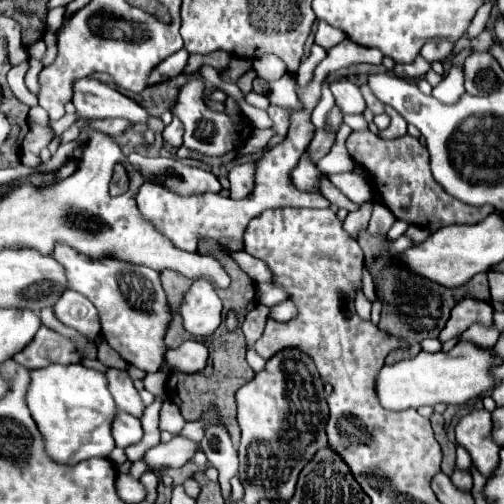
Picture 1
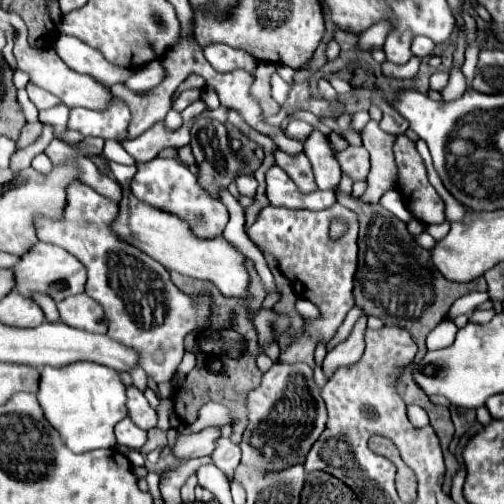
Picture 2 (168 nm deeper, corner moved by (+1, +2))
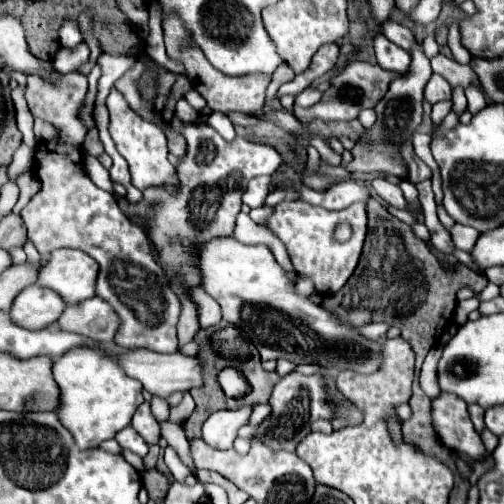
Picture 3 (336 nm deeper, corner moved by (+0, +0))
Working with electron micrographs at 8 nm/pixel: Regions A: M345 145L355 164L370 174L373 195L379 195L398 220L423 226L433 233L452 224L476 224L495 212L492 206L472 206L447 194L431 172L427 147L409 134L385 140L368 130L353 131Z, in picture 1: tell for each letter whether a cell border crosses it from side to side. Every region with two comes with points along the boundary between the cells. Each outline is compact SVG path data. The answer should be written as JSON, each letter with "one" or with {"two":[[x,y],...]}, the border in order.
{"A":"one"}

